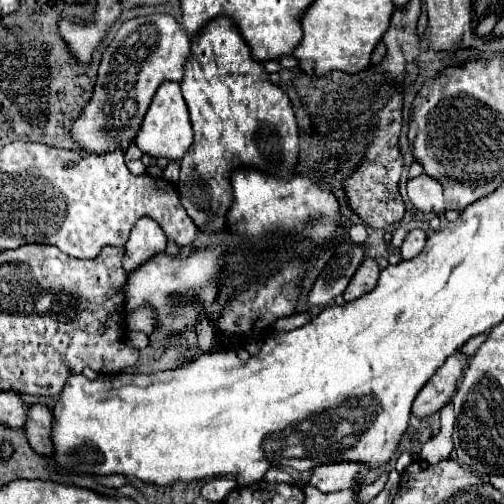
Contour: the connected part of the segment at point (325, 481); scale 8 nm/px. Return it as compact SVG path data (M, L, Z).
M335 463L335 465L319 465L315 471L311 471L311 477L307 479L307 485L317 487L323 493L329 491L341 491L351 489L351 483L359 479L359 475L367 475L363 467L353 463Z

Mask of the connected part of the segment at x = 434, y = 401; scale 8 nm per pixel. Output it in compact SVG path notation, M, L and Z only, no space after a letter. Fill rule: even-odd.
M455 351L455 355L451 355L451 359L447 359L443 367L439 367L439 371L435 371L435 375L427 381L427 387L423 387L423 391L419 391L419 395L415 397L415 417L429 417L441 411L451 401L457 391L457 383L463 375L463 369L467 367L467 361L469 357L465 353Z

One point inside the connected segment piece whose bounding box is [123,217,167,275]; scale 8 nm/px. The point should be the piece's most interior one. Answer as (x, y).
(147, 240)

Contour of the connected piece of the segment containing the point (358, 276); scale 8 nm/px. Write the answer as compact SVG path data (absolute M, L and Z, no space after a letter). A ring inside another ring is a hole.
M367 257L367 259L361 263L359 271L353 275L351 283L347 285L347 289L345 289L345 293L343 293L345 301L359 299L359 297L367 295L369 291L373 291L375 285L377 285L377 279L379 279L379 267L377 267L377 263L375 263L373 259Z

